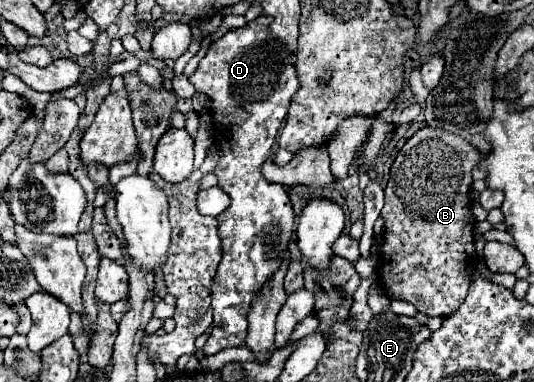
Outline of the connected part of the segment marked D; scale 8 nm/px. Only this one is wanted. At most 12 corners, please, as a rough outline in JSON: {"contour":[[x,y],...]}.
{"contour":[[259,16],[189,82],[211,98],[231,204],[205,354],[243,344],[295,214],[263,178],[299,88]]}

